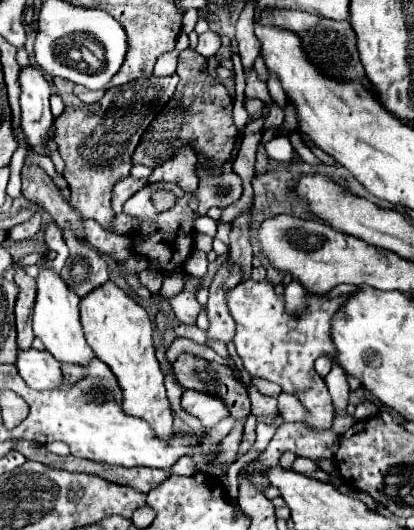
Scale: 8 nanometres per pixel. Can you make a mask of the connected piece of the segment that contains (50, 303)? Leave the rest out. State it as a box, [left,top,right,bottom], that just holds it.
[32,250,94,364]

